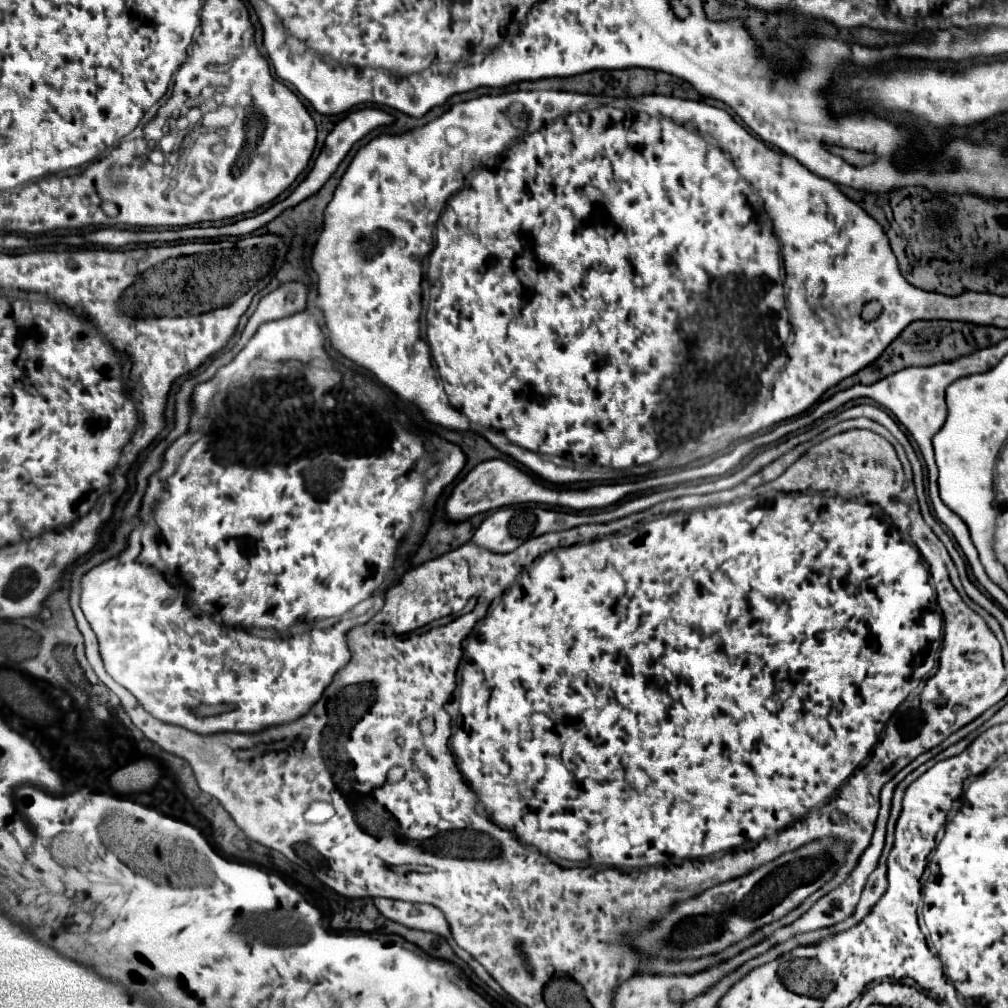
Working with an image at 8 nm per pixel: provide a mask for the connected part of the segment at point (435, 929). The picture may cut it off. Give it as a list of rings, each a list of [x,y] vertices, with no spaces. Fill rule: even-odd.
[[[375,898],[373,900],[377,910],[387,916],[389,920],[393,922],[399,922],[399,924],[405,924],[407,928],[413,928],[413,930],[423,930],[423,932],[433,932],[433,934],[439,934],[443,938],[447,938],[449,946],[453,948],[453,952],[465,960],[473,972],[487,984],[495,990],[495,980],[487,974],[487,970],[473,958],[467,956],[467,952],[463,948],[459,948],[451,936],[451,928],[449,928],[449,922],[445,918],[445,914],[441,910],[437,910],[435,906],[429,906],[429,904],[413,904],[413,902],[401,902],[401,900],[391,900],[391,898]]]

